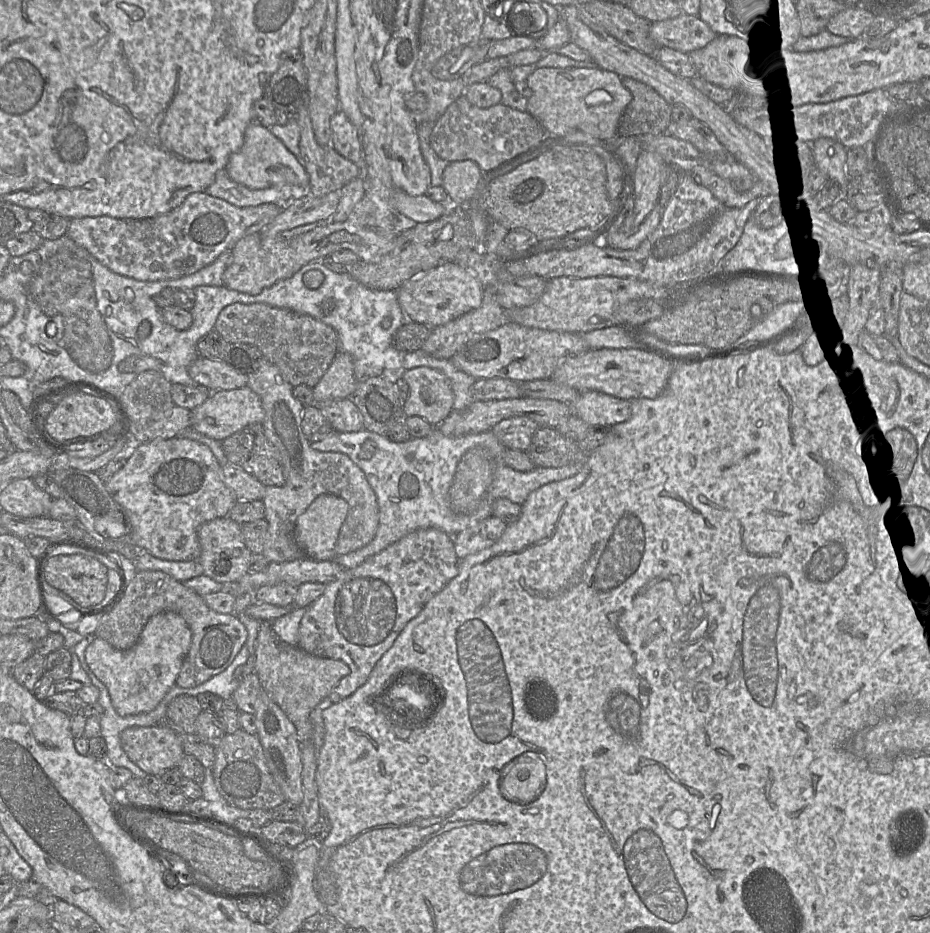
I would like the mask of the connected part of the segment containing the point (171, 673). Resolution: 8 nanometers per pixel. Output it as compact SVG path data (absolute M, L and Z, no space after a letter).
M162 612L160 614L153 616L147 622L147 624L145 625L139 637L138 642L130 650L127 650L127 651L117 650L114 647L112 647L108 642L100 638L95 638L93 642L85 650L85 660L89 668L91 669L91 671L94 673L94 675L106 686L109 692L112 706L117 712L117 714L122 717L126 717L130 715L138 715L138 714L147 713L154 710L158 706L158 704L161 702L161 700L164 698L164 696L167 694L167 692L175 685L177 676L179 675L183 662L189 652L191 639L192 639L192 632L189 626L187 625L186 621L179 614L175 612Z

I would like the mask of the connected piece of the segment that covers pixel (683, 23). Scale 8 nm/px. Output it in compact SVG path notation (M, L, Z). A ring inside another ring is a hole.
M684 12L676 18L653 22L650 35L659 47L687 54L707 46L718 36L699 16Z

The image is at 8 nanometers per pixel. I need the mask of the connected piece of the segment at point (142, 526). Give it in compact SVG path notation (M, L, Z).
M130 437L129 441L131 455L126 464L103 482L129 519L131 544L162 560L197 561L200 555L198 528L208 521L228 516L236 503L234 493L223 482L221 466L212 451L195 440L173 437L135 444Z

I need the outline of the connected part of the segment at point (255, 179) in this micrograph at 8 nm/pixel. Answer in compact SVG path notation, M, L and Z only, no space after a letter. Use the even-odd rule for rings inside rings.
M255 121L246 128L241 149L229 156L225 169L231 180L254 190L282 185L309 188L309 175L301 161L267 127Z

